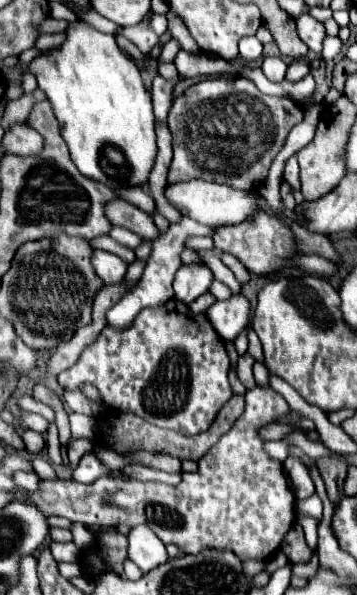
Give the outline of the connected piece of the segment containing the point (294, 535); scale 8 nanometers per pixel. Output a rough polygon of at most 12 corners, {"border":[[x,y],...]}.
{"border":[[295,522],[281,544],[281,552],[293,562],[309,562],[303,528]]}

